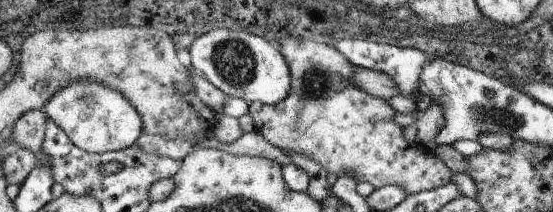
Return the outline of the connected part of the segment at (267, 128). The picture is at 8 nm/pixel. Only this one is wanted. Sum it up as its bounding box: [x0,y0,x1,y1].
[249,40,453,196]

